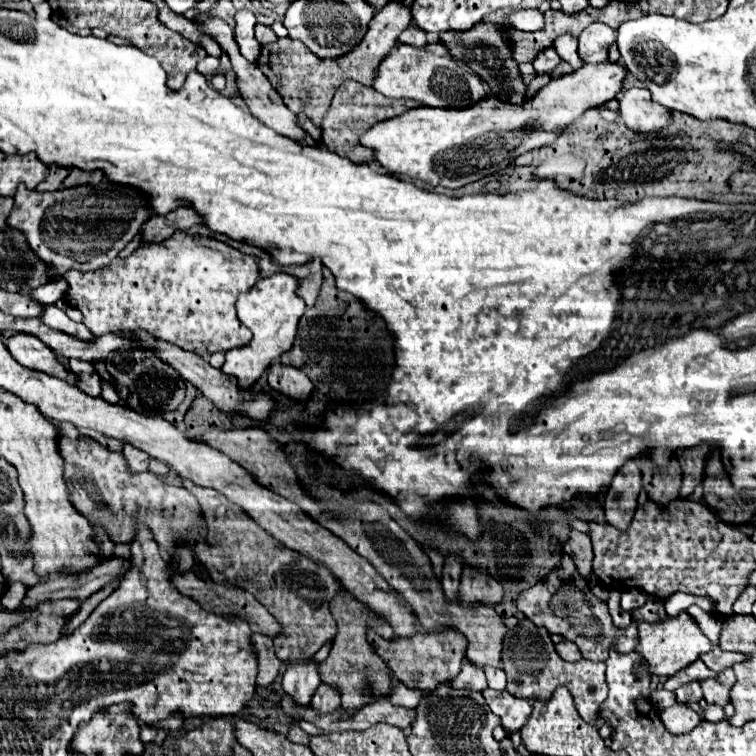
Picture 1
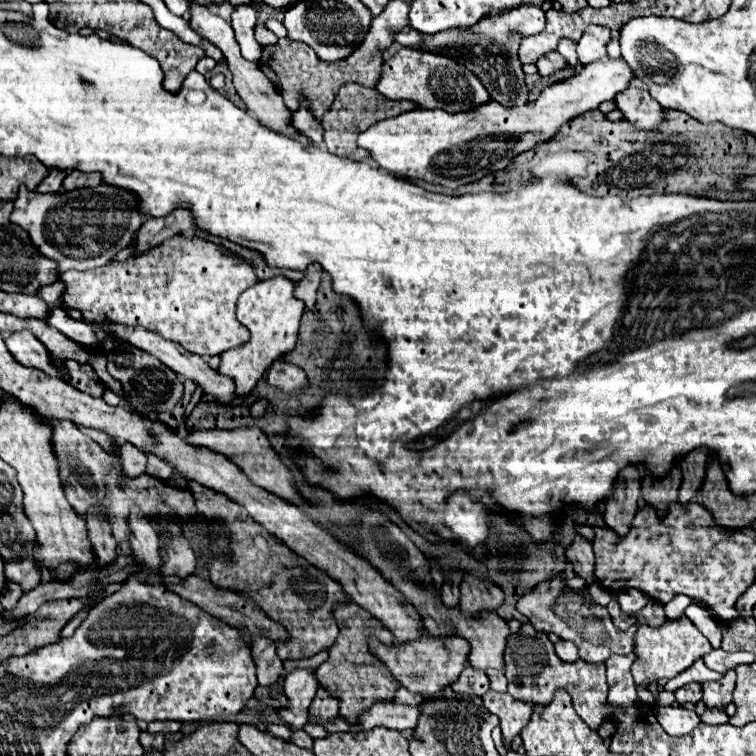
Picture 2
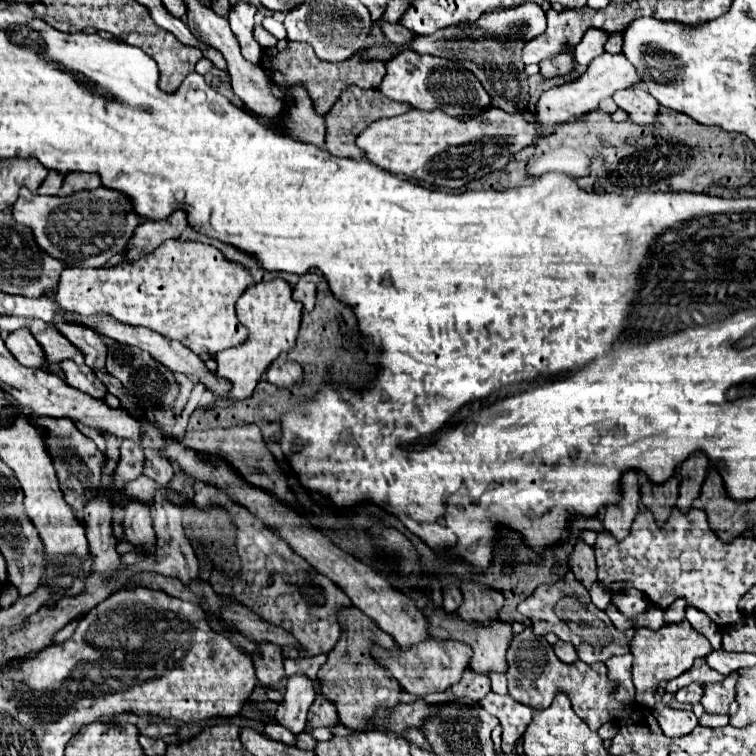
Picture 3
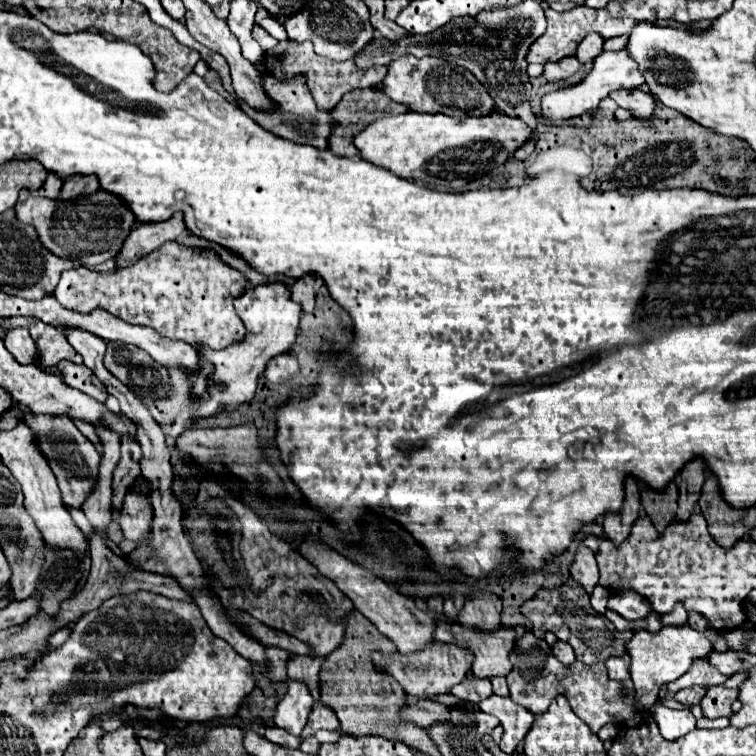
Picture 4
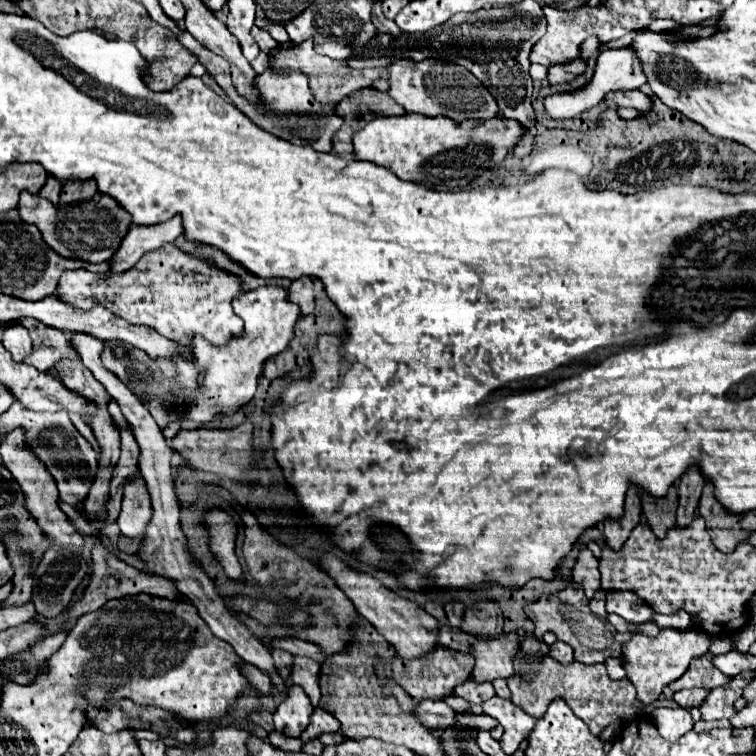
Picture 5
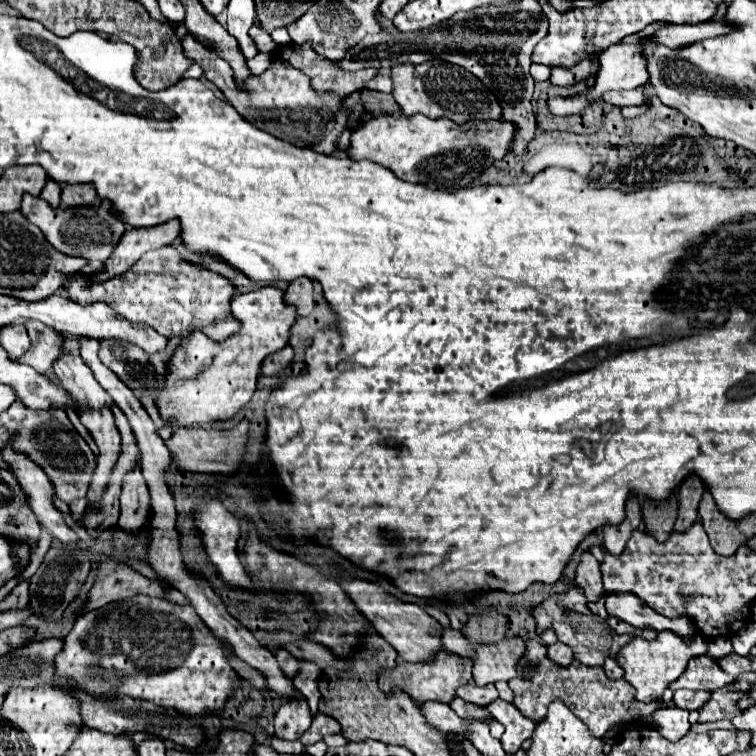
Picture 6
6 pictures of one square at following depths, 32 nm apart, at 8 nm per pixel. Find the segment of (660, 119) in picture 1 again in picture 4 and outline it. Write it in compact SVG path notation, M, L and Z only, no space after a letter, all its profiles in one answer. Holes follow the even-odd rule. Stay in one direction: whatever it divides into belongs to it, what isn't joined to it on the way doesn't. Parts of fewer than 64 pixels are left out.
M640 88L620 90L620 92L618 92L618 106L630 110L636 120L650 122L650 120L652 120L652 114L654 114L656 100L654 100L648 92L644 92L644 90L640 90Z

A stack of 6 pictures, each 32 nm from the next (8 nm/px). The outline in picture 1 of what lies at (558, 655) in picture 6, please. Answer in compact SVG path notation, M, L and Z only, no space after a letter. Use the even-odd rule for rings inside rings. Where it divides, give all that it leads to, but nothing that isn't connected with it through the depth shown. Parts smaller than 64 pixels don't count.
M568 640L558 642L558 644L556 644L556 652L558 652L564 660L568 660L568 662L578 662L578 660L582 658L580 650L576 648L576 644L572 644L572 642L568 642Z

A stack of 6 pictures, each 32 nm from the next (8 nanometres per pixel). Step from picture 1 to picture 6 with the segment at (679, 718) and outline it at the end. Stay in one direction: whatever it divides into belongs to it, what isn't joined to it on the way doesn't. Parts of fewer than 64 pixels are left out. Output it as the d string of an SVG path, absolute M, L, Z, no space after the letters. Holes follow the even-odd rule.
M658 708L658 710L654 710L652 724L670 742L680 740L690 730L688 712L684 712L680 708Z

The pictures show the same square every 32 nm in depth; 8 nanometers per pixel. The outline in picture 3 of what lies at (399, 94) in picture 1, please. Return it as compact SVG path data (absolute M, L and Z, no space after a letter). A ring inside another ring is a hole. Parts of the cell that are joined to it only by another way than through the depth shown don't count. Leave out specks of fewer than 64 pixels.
M402 50L392 60L386 62L386 76L382 78L378 90L396 102L410 102L418 110L444 110L450 116L476 114L480 108L490 104L490 96L476 80L472 72L460 68L460 64L438 56L420 56L412 50Z

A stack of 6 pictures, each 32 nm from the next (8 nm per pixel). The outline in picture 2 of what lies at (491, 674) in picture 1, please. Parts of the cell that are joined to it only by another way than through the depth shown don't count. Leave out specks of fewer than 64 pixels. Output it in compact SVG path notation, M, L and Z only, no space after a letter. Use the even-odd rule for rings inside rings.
M488 668L486 676L490 678L490 688L492 688L492 690L496 690L496 692L506 692L506 676L504 676L502 670L496 672L494 668Z

